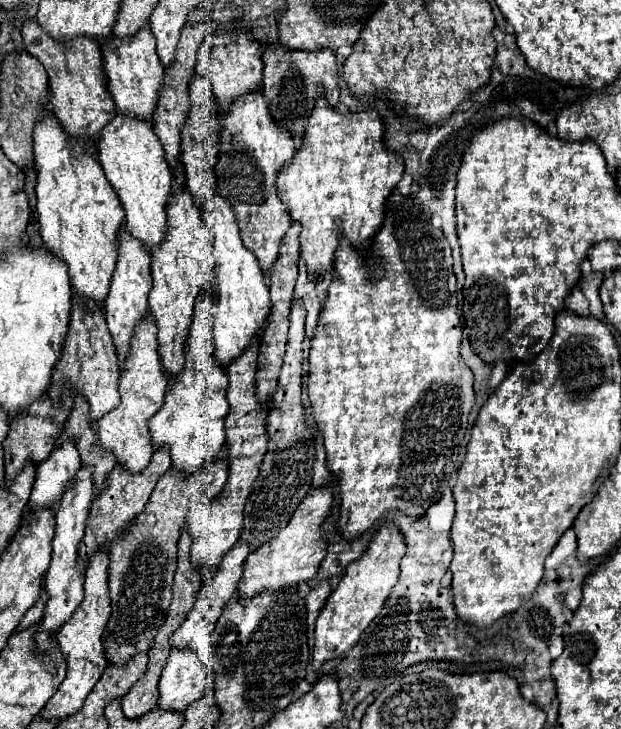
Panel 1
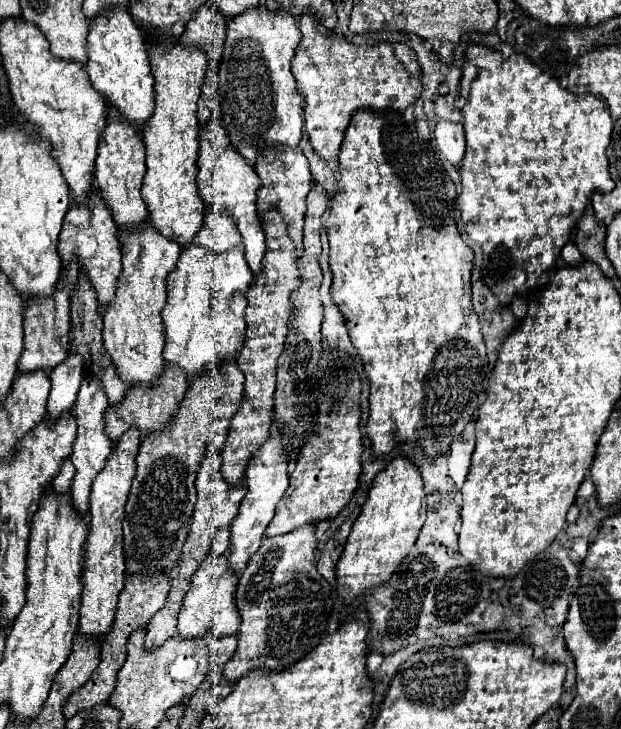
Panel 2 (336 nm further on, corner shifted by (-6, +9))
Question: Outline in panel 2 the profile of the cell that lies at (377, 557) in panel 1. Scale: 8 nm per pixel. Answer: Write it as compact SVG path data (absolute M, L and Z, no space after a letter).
M395 457L371 483L371 489L367 491L367 499L361 507L359 517L355 519L351 533L345 543L345 551L337 563L337 593L343 601L353 601L363 591L371 591L371 587L379 587L383 579L389 579L395 567L403 561L407 551L411 551L423 523L425 523L425 491L423 491L423 479L419 467L407 459L407 457Z

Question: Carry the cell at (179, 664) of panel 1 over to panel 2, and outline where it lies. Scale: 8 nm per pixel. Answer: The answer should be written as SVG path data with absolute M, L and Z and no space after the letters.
M225 551L221 557L207 557L203 565L195 571L191 579L191 587L183 599L181 611L179 611L179 623L177 631L181 637L199 637L213 625L235 625L241 623L241 615L235 605L235 589L237 589L239 575L229 569L229 551Z

